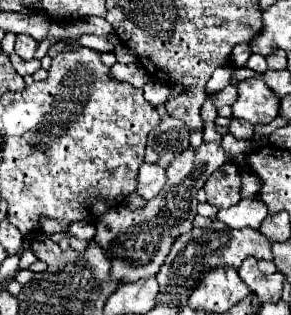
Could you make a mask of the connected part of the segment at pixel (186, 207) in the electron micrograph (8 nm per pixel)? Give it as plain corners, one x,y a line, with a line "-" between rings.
202,144
200,148
188,148
172,160
166,170
166,184
160,194
146,202
146,206
130,210
128,206
114,206
96,220
96,236
92,238
102,246
110,258
110,278
116,282
138,282
142,278
156,276
170,246
180,234
192,230
196,216
196,192
204,186
206,178
226,162
226,154
220,144

